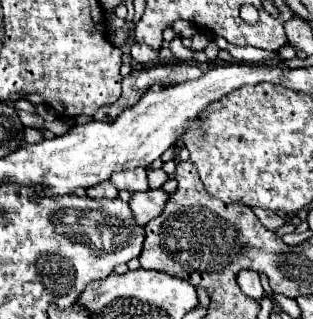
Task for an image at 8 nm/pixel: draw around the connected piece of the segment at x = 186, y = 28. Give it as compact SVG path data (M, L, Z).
M177 20L171 27L177 35L185 38L191 38L197 32L196 27L185 20Z

